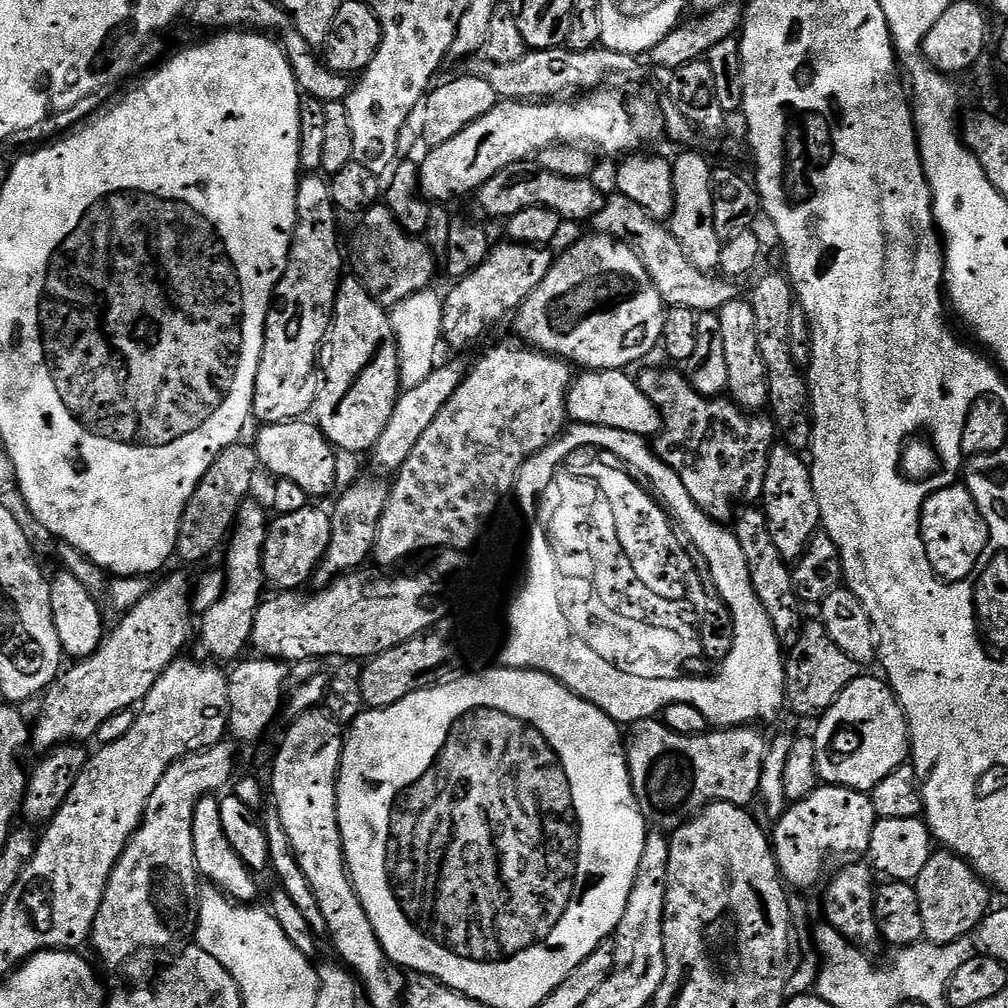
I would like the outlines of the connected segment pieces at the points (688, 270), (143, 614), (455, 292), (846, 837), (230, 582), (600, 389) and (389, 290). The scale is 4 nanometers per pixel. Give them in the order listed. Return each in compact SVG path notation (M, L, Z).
M619 194L603 201L602 207L590 221L591 227L601 236L612 236L635 250L640 261L646 266L658 294L668 308L688 308L697 314L702 312L719 313L726 302L741 295L739 283L727 278L717 278L713 273L699 268L695 262L678 246L671 227L667 223L655 220L638 202Z
M176 572L173 576L165 578L161 584L157 583L129 610L123 613L120 624L113 627L105 635L100 649L92 656L86 656L83 660L75 661L72 669L65 671L52 685L47 696L43 699L44 709L37 718L30 732L30 744L34 749L44 748L51 750L69 742L88 742L91 736L95 737L100 728L110 718L114 718L120 712L135 709L150 694L154 682L167 670L168 665L181 655L184 643L188 640L188 616L193 615L190 599L190 580L182 573Z
M511 242L493 243L488 256L470 274L459 277L456 284L443 297L442 340L452 348L468 348L480 340L499 320L513 315L520 304L546 278L552 268L547 251L536 246L525 246Z
M824 784L816 787L810 795L789 803L775 821L770 839L772 853L776 855L776 864L780 868L785 885L794 889L812 888L820 880L816 868L792 868L792 848L800 847L804 852L813 852L824 856L833 852L836 856L848 856L851 852L867 853L872 831L877 822L876 811L869 793L859 792L857 788L842 788L838 784Z
M246 502L241 506L226 544L228 568L226 567L226 583L222 598L199 617L200 640L204 643L205 650L213 656L209 657L216 662L232 659L235 661L241 655L239 652L244 647L249 647L256 615L266 596L264 547L268 537L270 516L267 511L264 513L258 505L252 503Z
M621 369L583 371L573 379L568 389L567 412L576 424L602 425L603 428L626 430L645 438L655 437L660 431L660 412L642 394L639 383Z
M383 203L375 204L359 220L350 260L356 263L355 279L379 304L391 310L395 304L410 298L415 292L425 291L431 285L428 283L436 276L437 257L423 239L408 235L402 226L398 226L389 208Z

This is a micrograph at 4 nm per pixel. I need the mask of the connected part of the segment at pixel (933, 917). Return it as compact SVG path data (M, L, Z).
M933 851L926 866L922 866L922 874L916 876L914 887L918 894L918 906L922 910L923 939L932 944L954 943L961 937L967 937L984 919L986 909L989 907L989 905L987 906L989 885L985 884L980 875L955 852Z

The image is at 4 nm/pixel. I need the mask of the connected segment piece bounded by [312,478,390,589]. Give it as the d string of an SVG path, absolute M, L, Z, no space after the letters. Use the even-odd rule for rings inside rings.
M366 478L348 487L331 511L331 544L324 559L316 568L312 582L317 589L328 587L337 576L355 571L360 564L371 557L377 540L377 526L388 505L389 485L380 480Z

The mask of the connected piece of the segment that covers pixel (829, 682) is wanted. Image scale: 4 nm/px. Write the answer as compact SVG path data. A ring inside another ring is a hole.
M813 622L805 623L795 637L792 649L787 649L784 662L784 694L787 707L792 707L796 716L812 716L819 718L823 716L829 706L850 686L850 682L858 675L858 665L851 660L830 638L823 624ZM796 644L796 645L795 645Z

